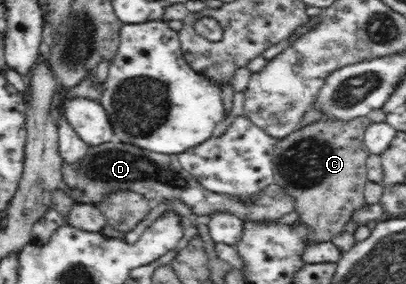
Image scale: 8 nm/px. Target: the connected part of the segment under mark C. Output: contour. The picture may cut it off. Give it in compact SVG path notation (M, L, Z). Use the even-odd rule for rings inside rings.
M366 116L352 117L350 120L341 119L328 119L328 120L318 120L310 123L309 125L304 125L302 128L298 129L293 134L286 136L284 139L280 139L277 142L277 147L274 149L274 170L273 170L273 182L279 187L282 187L290 196L294 199L294 212L299 214L300 221L296 221L296 224L304 224L306 228L312 229L312 237L314 237L314 242L328 242L331 241L336 235L340 234L345 230L345 224L350 221L350 214L360 208L364 204L364 186L368 182L368 175L366 174L366 156L368 156L368 148L363 144L365 130L369 127L370 119Z

